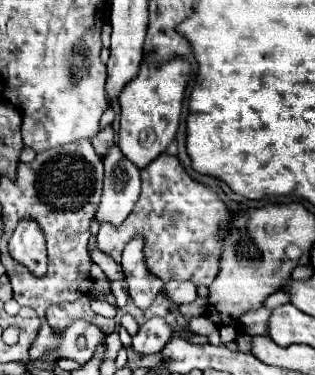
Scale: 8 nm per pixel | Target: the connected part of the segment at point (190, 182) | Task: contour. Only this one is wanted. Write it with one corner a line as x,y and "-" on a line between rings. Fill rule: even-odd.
165,153
153,159
153,163
141,171
141,179
141,197
121,227
113,227
113,223
101,225
97,235
99,249
121,265
125,243
133,239
133,235
141,235
141,239
145,239
145,265
153,275
163,281
189,279
197,287
209,287
219,273
219,225
229,221
227,205
207,185
189,177
177,155

